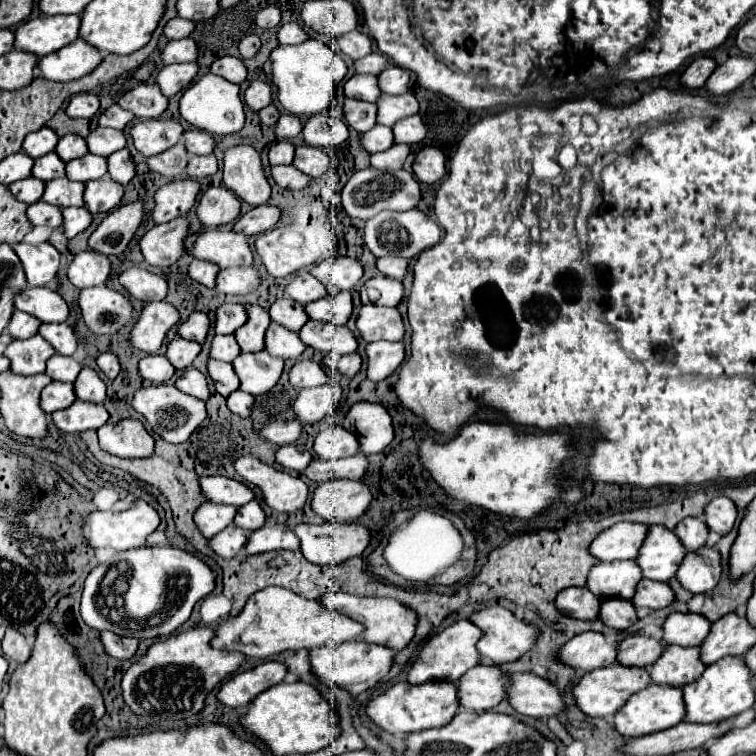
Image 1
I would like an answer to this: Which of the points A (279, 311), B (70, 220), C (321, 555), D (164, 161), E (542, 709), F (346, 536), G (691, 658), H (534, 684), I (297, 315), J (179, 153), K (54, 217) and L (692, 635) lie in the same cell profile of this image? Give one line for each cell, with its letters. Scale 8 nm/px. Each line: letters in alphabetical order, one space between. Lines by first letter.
A I
B
C F
D J
E H
G
K
L

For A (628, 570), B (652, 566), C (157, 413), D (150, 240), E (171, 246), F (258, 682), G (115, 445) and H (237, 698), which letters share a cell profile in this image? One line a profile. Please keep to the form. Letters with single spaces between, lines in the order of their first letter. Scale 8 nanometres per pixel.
A
B
C
D E
F H
G

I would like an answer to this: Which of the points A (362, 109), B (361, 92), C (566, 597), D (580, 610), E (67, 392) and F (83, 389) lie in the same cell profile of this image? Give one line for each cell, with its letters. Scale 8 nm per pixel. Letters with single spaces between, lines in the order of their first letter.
A
B
C D
E
F

